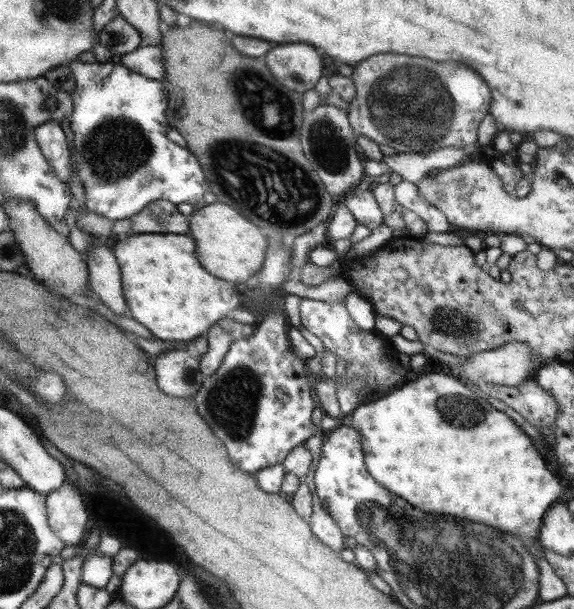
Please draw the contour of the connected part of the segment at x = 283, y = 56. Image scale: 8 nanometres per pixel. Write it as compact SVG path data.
M303 43L271 47L263 59L280 85L300 94L314 88L322 77L324 63L321 56L317 55L313 47Z

